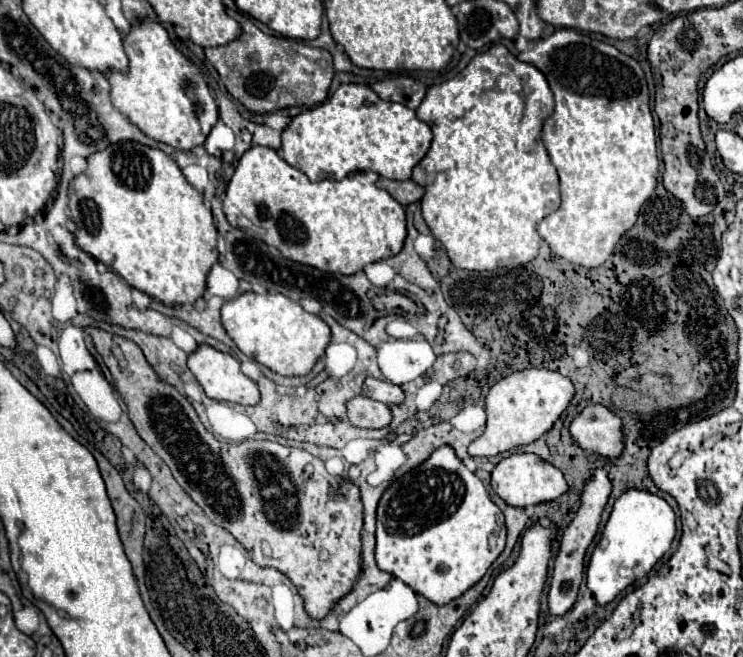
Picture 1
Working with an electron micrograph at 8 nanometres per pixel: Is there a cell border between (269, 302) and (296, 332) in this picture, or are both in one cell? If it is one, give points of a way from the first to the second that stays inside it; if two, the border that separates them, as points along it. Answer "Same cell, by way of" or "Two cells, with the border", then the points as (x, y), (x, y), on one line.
Same cell, by way of (284, 319)

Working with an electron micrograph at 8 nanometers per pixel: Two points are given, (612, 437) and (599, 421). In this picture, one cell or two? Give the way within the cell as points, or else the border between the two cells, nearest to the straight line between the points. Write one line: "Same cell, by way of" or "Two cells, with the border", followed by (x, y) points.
Same cell, by way of (604, 429)

